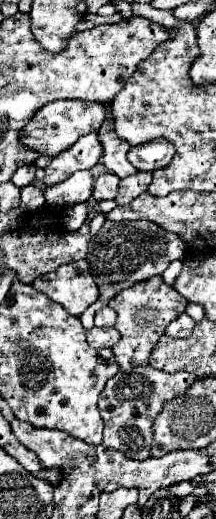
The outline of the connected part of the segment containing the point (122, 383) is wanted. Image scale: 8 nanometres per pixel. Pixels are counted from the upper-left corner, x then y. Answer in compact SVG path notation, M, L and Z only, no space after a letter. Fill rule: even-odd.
M151 365L133 367L133 371L119 371L113 375L99 395L99 411L105 423L103 445L123 451L129 459L147 459L153 441L153 421L161 413L161 407L169 403L169 399L183 395L195 379L197 377L185 371L165 373L153 369Z

